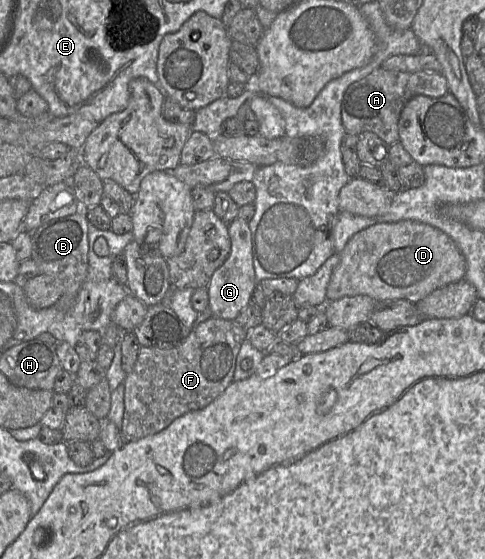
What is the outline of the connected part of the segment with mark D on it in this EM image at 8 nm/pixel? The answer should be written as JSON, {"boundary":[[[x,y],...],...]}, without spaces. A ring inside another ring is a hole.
{"boundary":[[[400,220],[397,222],[383,222],[377,223],[370,227],[367,227],[364,230],[361,230],[355,233],[347,242],[344,249],[339,253],[340,261],[338,265],[334,268],[328,287],[327,287],[327,300],[334,301],[341,299],[342,297],[346,296],[357,296],[357,295],[367,295],[374,299],[376,302],[378,301],[385,301],[385,300],[399,300],[404,299],[408,300],[412,303],[416,303],[419,300],[423,299],[434,290],[444,287],[450,283],[459,281],[465,277],[466,273],[466,259],[455,244],[455,242],[443,231],[419,222],[415,220]]]}

